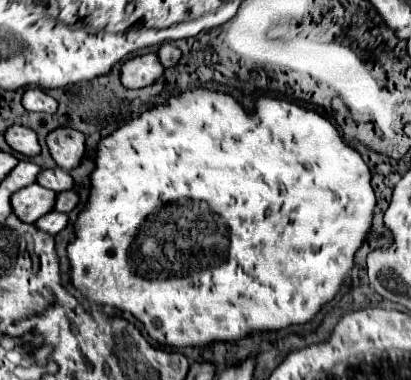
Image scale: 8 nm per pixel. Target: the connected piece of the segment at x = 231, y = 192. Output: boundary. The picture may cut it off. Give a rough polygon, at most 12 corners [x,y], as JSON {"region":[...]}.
{"region":[[188,91],[98,145],[72,283],[162,345],[308,323],[370,169]]}

